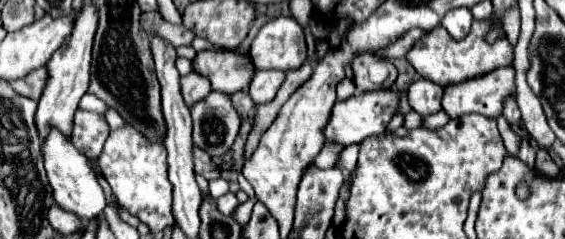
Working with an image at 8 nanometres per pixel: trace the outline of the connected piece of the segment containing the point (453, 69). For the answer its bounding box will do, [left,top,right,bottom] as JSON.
[406,21,514,87]

